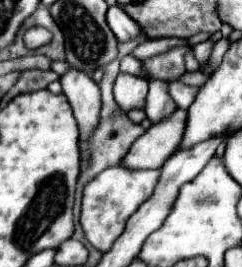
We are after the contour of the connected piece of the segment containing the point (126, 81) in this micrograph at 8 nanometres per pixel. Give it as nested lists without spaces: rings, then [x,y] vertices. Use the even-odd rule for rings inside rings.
[[[119,74],[113,88],[117,104],[129,112],[131,108],[143,108],[147,96],[147,80],[131,74]]]

